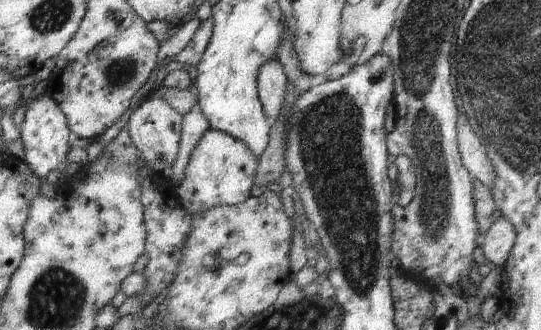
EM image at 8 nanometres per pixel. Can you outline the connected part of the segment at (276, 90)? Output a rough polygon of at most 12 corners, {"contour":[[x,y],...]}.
{"contour":[[279,61],[260,71],[261,99],[272,122],[284,108],[290,82]]}

